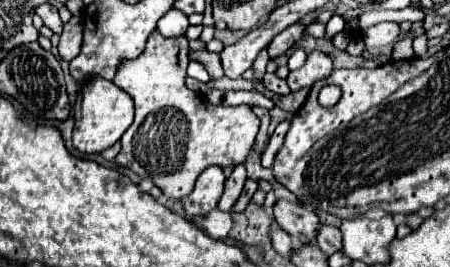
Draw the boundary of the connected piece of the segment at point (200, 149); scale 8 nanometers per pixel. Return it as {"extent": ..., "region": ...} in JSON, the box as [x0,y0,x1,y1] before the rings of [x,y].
{"extent":[114,30,260,200],"region":[[[154,30],[146,42],[146,50],[134,60],[120,60],[114,76],[114,84],[126,90],[136,104],[134,124],[124,132],[120,140],[122,150],[114,162],[118,166],[130,168],[140,178],[152,180],[162,190],[162,194],[172,200],[182,200],[184,196],[188,196],[194,188],[198,174],[204,168],[212,164],[218,164],[222,168],[244,164],[260,128],[260,120],[250,106],[212,106],[204,96],[200,98],[196,92],[190,92],[184,86],[186,66],[190,62],[188,52],[190,48],[186,36],[166,38],[158,30]]]}

